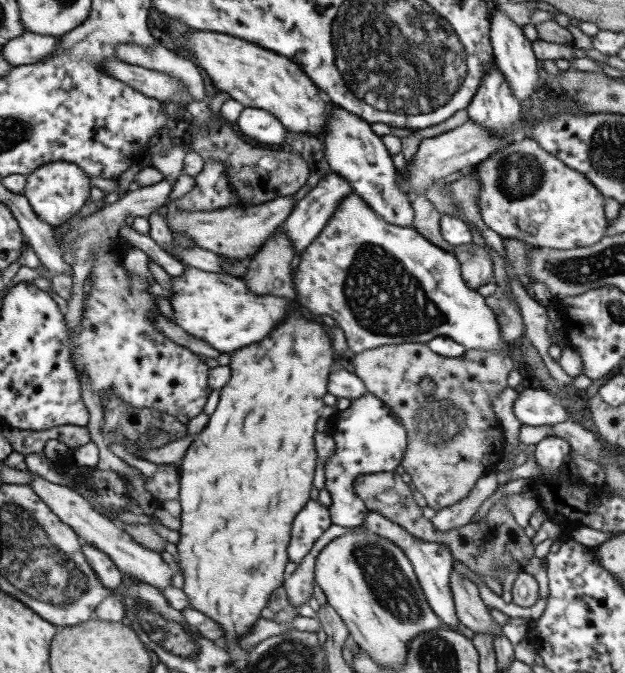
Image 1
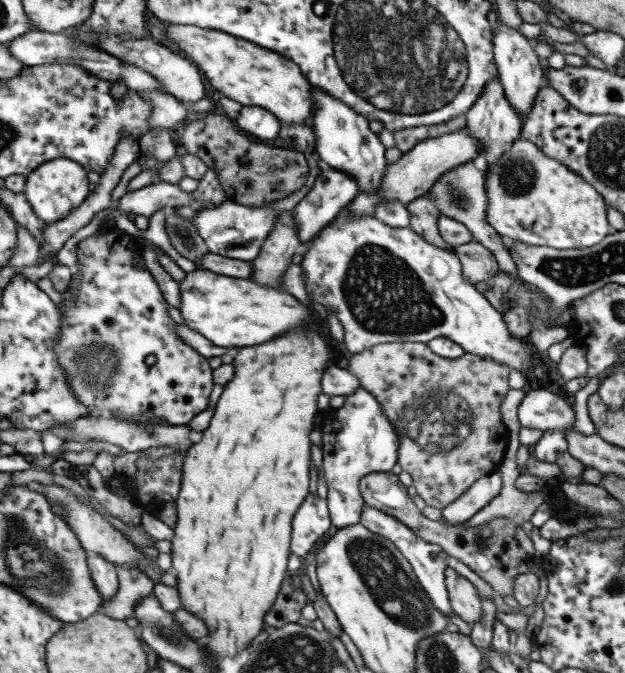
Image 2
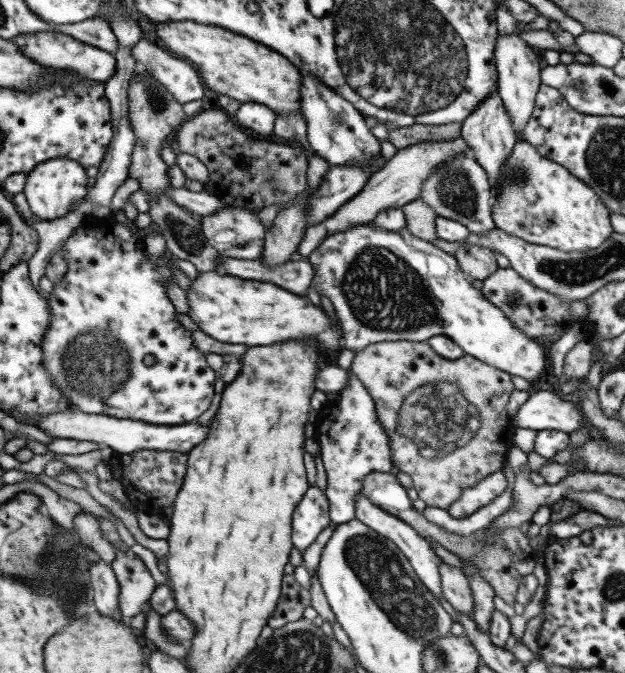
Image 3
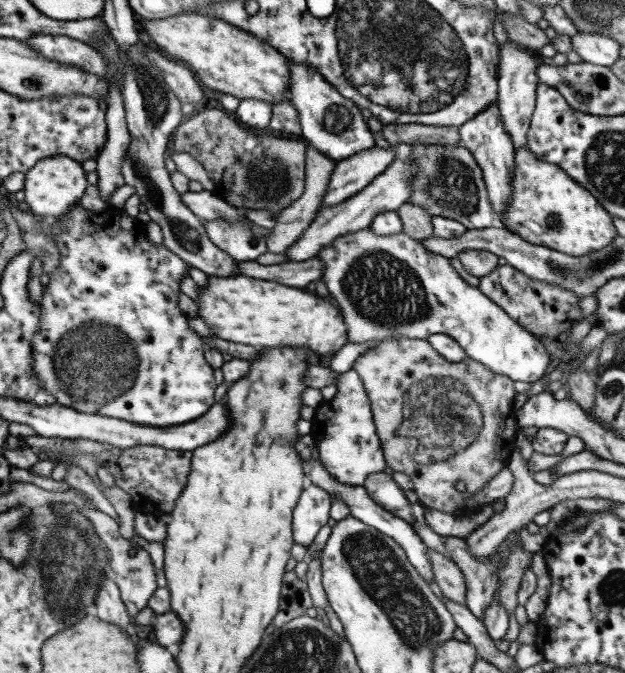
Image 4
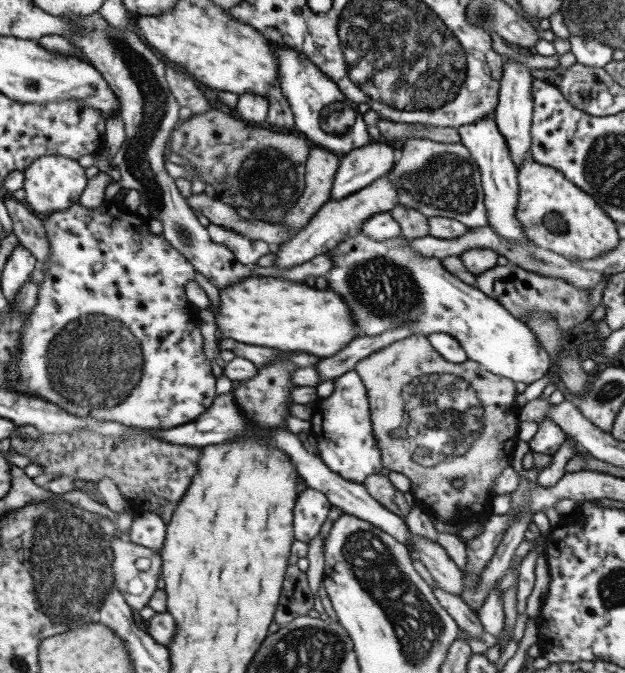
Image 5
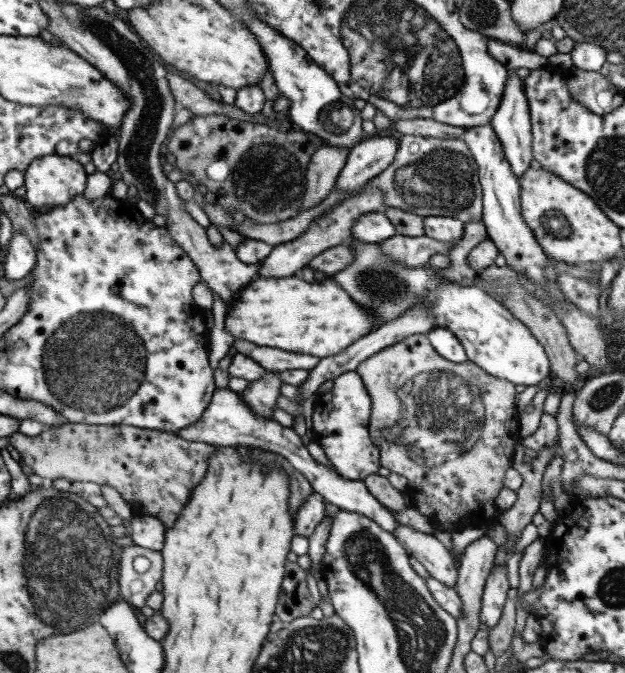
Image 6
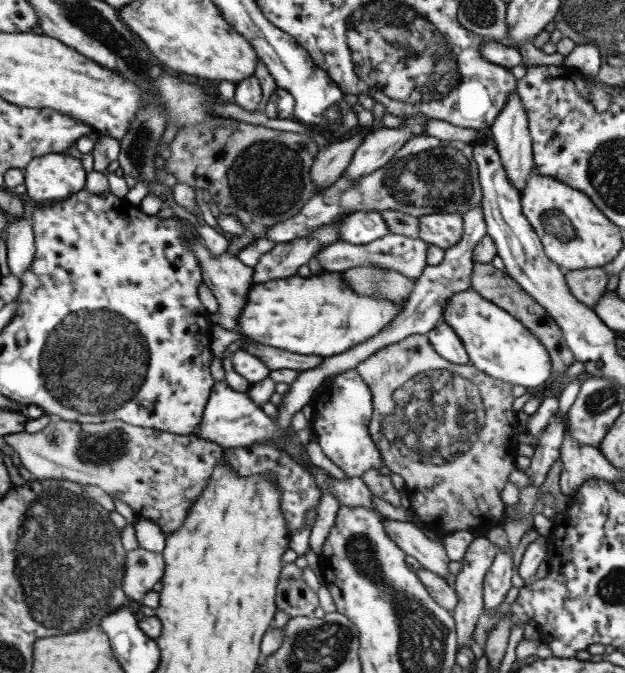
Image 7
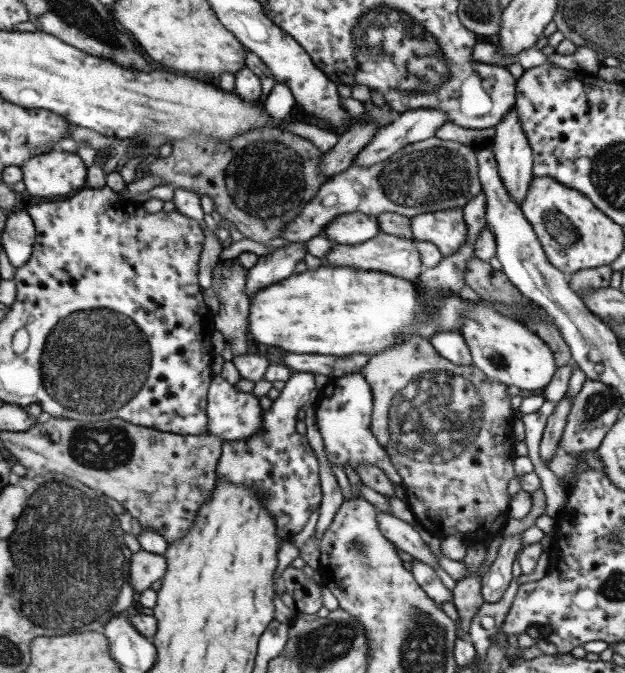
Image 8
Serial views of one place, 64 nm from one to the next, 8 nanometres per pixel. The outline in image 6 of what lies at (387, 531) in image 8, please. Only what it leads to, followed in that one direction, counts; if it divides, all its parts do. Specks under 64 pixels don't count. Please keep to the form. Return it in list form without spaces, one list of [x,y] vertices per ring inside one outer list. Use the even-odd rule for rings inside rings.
[[[400,524],[391,534],[409,557],[415,558],[423,565],[431,578],[439,580],[441,584],[445,584],[449,588],[455,588],[457,569],[454,566],[454,558],[447,548],[434,538],[433,534],[422,534],[409,526]]]

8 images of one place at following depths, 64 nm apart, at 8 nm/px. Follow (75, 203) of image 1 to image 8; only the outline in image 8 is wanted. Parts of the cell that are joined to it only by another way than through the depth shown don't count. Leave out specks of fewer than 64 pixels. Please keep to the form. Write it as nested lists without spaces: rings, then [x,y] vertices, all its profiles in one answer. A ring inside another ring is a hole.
[[[48,151],[28,158],[21,166],[29,196],[65,196],[85,188],[86,167],[76,154]]]

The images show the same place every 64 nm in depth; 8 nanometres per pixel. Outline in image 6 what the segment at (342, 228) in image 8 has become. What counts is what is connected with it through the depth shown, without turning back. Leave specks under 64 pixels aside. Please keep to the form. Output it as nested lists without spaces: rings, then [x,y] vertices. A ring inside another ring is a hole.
[[[367,212],[353,220],[351,238],[364,243],[381,242],[395,235],[395,227],[383,216],[382,212]]]

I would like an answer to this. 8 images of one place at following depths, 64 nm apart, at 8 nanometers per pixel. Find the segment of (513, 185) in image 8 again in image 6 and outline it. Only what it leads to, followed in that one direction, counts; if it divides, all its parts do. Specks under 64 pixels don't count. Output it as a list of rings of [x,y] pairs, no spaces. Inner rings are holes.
[[[508,70],[506,72],[506,80],[504,83],[503,93],[501,93],[501,101],[499,107],[493,113],[489,125],[493,127],[495,135],[499,140],[503,155],[513,171],[513,176],[521,177],[523,171],[533,163],[532,160],[532,135],[530,134],[529,105],[527,105],[527,97],[523,91],[523,79],[517,76],[516,70]]]

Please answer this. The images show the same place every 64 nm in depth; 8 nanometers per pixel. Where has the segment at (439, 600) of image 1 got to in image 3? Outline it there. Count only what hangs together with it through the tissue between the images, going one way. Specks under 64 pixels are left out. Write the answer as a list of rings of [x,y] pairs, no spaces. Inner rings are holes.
[[[360,492],[356,495],[355,519],[359,520],[364,526],[370,530],[377,532],[380,536],[391,540],[396,548],[403,554],[403,557],[409,562],[413,573],[423,583],[423,586],[431,592],[435,599],[441,598],[441,585],[439,585],[439,566],[442,564],[441,558],[435,554],[434,546],[428,541],[418,536],[405,522],[398,520],[395,516],[376,508],[375,505],[369,503]]]

